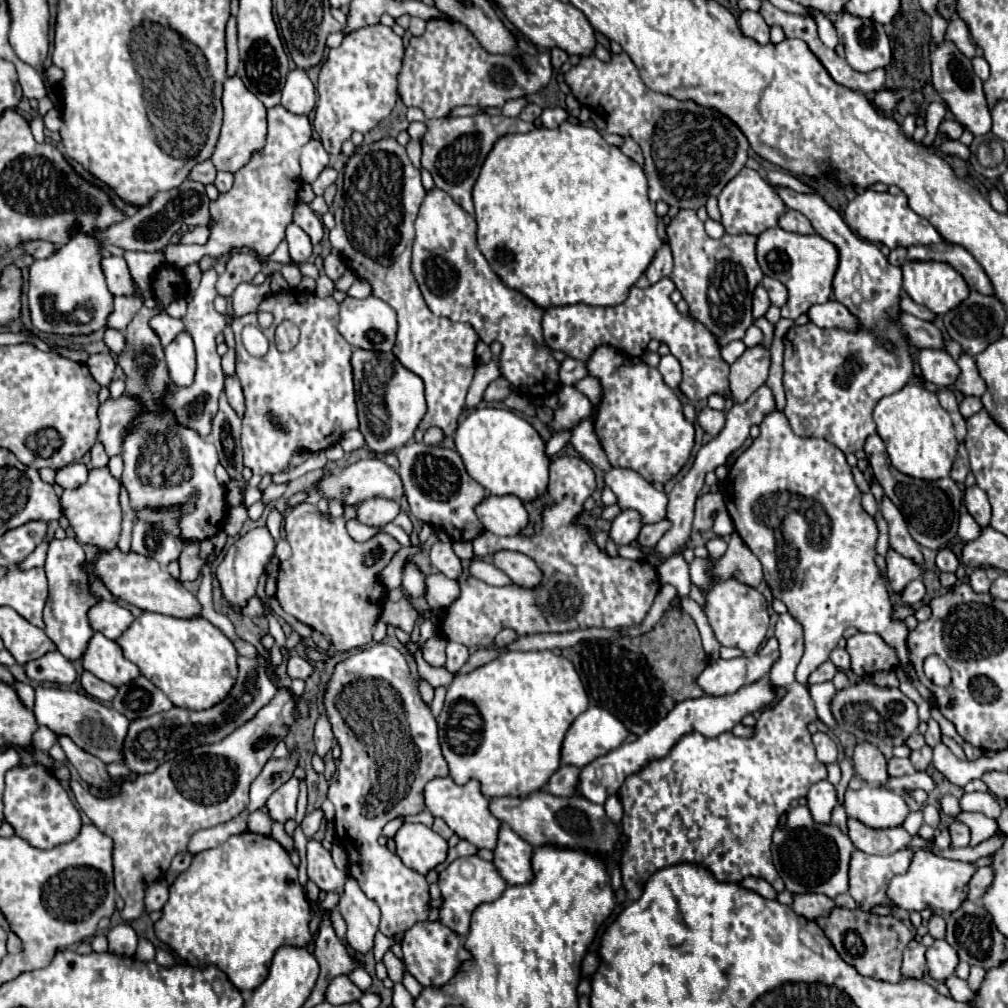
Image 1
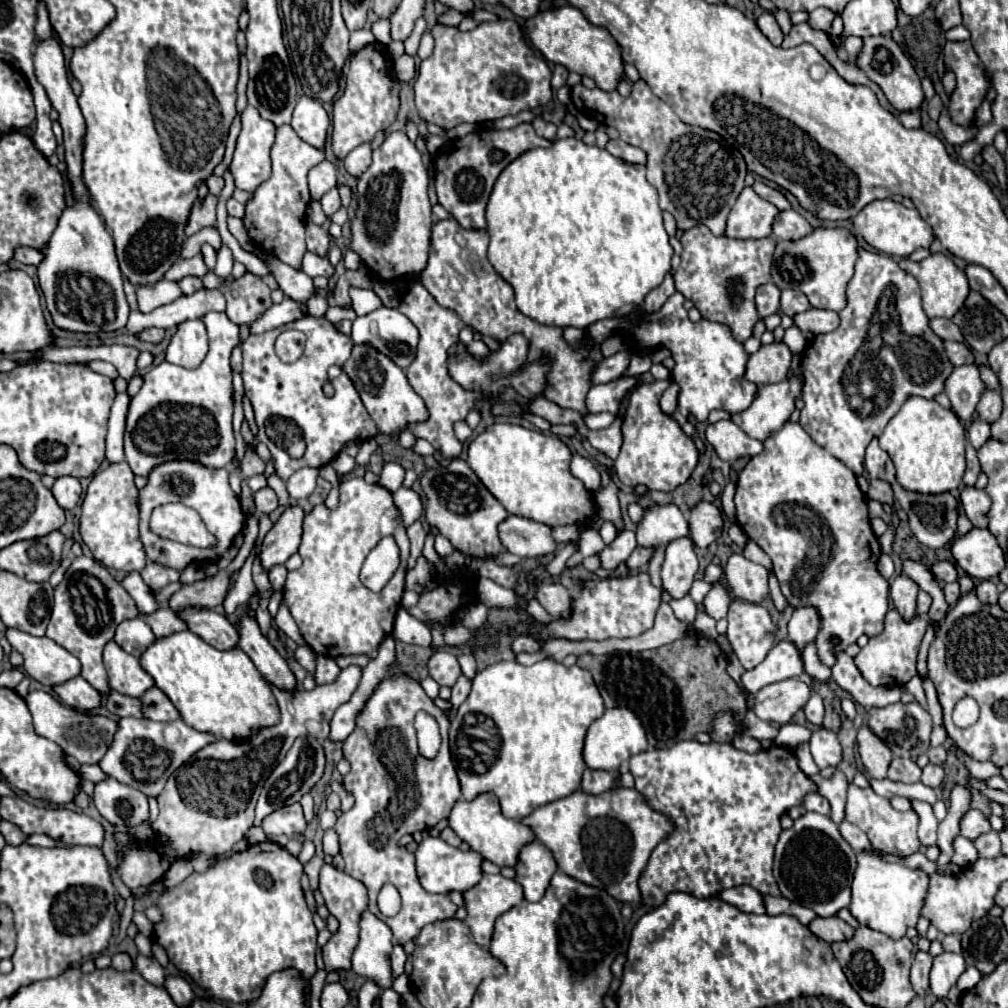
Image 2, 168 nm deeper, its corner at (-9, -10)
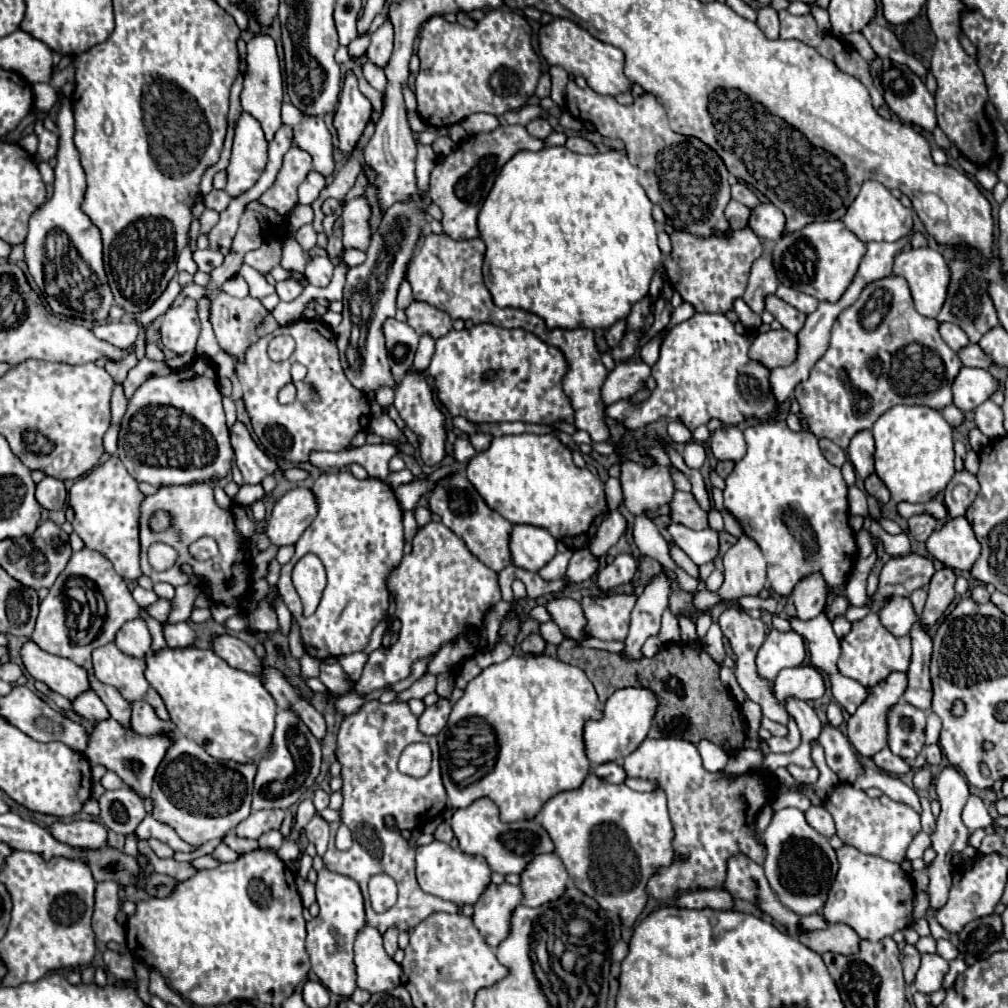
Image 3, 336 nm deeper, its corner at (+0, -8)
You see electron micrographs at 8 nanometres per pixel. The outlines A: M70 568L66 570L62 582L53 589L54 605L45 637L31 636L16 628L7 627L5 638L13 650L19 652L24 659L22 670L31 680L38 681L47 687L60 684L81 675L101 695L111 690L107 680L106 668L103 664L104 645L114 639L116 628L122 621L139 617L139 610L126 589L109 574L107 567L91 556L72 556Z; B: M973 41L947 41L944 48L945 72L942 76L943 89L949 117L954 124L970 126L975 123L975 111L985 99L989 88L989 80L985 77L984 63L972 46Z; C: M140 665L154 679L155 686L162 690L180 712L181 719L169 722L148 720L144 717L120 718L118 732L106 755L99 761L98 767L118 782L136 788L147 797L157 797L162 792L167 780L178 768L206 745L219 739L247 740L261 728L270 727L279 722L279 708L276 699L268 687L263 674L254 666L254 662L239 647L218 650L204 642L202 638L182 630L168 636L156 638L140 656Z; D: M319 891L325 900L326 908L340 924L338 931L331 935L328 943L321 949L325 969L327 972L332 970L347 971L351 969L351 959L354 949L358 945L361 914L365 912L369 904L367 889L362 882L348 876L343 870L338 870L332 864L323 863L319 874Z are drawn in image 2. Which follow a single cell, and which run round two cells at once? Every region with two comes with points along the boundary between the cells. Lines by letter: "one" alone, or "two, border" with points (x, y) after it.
A: two, border (45, 637), (50, 637), (65, 647), (79, 661), (80, 674)
B: two, border (945, 69), (948, 68), (955, 76), (955, 87), (948, 100)
C: two, border (181, 720), (200, 731), (213, 733), (219, 738)
D: one

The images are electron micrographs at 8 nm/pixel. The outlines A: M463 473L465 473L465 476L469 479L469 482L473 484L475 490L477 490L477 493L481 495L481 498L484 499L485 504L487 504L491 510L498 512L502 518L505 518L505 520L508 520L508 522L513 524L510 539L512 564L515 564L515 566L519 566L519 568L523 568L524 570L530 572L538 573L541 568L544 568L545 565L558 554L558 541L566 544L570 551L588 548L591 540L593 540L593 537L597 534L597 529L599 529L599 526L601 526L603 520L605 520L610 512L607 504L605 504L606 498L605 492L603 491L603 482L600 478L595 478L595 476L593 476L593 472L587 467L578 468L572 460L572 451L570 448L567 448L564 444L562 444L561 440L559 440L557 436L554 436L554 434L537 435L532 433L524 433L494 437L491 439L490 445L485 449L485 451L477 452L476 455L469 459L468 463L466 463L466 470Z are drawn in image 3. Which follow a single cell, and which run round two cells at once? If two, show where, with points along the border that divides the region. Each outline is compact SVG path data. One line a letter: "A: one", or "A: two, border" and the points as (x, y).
A: two, border (513, 525), (526, 523), (544, 527), (558, 540)

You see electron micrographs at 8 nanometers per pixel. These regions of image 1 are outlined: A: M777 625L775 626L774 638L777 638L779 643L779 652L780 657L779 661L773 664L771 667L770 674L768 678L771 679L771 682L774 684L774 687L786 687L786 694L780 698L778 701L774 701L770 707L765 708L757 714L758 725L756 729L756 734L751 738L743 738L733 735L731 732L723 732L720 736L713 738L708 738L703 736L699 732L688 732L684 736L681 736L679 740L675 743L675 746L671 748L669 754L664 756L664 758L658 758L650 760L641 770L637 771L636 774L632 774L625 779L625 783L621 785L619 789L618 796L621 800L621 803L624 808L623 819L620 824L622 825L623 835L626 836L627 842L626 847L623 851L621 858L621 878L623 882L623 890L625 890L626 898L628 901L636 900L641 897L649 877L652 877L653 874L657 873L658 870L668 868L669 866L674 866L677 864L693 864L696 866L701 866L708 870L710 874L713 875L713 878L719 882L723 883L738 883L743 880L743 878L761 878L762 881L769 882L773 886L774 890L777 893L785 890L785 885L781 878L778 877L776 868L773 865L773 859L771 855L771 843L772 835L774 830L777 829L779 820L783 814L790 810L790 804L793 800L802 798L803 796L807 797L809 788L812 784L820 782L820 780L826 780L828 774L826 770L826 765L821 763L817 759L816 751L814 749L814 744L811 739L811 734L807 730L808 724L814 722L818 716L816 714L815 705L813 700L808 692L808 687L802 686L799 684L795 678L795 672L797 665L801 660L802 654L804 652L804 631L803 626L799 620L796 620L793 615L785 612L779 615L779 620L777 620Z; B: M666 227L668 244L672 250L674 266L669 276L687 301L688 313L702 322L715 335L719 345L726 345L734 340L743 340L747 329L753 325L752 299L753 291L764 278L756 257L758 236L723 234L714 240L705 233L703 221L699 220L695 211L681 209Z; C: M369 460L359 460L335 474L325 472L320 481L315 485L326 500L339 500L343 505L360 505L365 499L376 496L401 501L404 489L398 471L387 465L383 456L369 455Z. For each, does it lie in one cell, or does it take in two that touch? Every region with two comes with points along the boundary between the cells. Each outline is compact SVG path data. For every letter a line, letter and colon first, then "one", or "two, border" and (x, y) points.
A: one
B: one
C: one

